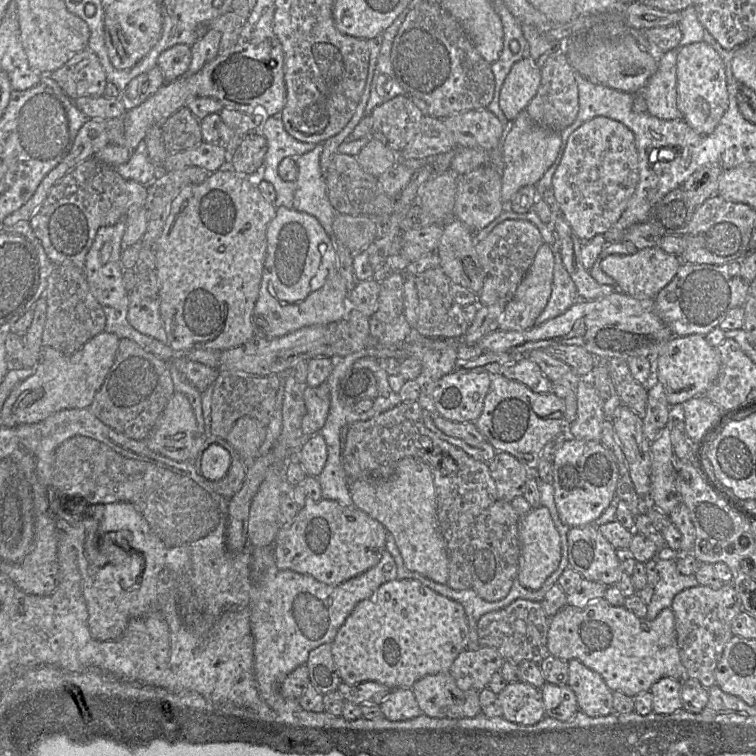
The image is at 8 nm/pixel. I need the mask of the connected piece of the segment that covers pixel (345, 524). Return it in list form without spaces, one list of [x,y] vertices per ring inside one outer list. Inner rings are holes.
[[[322,498],[300,509],[292,524],[281,527],[274,542],[280,570],[310,575],[328,585],[339,585],[376,566],[386,550],[387,529],[357,507]]]

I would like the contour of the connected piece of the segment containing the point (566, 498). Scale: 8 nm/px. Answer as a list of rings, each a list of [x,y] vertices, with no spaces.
[[[568,436],[556,452],[553,465],[555,504],[561,521],[569,527],[593,524],[616,496],[618,481],[616,460],[601,441]]]

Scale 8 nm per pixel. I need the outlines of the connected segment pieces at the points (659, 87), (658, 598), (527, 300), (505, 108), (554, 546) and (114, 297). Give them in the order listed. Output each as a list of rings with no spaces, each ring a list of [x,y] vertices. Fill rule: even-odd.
[[[643,31],[634,32],[640,47],[658,55],[658,70],[637,94],[644,98],[651,116],[662,120],[682,120],[682,114],[677,108],[676,57],[679,48],[659,52],[647,42]]]
[[[658,559],[657,571],[659,574],[658,583],[654,587],[651,602],[648,604],[647,620],[654,620],[659,613],[672,606],[674,597],[690,587],[700,585],[694,575],[681,574],[676,566],[676,560]]]
[[[543,243],[524,278],[511,299],[505,304],[499,329],[504,331],[524,331],[536,325],[536,319],[546,307],[553,282],[554,251],[552,246]]]
[[[529,56],[513,64],[499,93],[499,107],[506,120],[512,122],[522,110],[525,110],[537,92],[540,79],[539,65]]]
[[[540,506],[521,517],[520,542],[518,580],[530,590],[538,590],[561,561],[561,539],[548,508]]]
[[[124,220],[119,221],[113,226],[103,226],[97,231],[91,248],[89,249],[84,263],[84,272],[89,289],[99,304],[102,306],[106,316],[105,332],[115,334],[119,339],[128,338],[137,343],[145,351],[155,356],[170,361],[176,352],[174,352],[167,343],[163,343],[153,337],[147,336],[134,329],[127,320],[129,307],[129,291],[126,290],[123,283],[124,269],[121,265],[121,240],[126,229]],[[105,243],[111,245],[111,255],[109,261],[102,263],[100,261],[100,251]]]

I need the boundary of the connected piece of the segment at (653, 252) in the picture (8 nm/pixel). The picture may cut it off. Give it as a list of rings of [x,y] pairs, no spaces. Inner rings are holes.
[[[659,247],[638,250],[631,255],[609,255],[601,262],[602,270],[612,277],[623,293],[636,299],[655,299],[676,275],[682,260],[673,254],[668,254]]]

